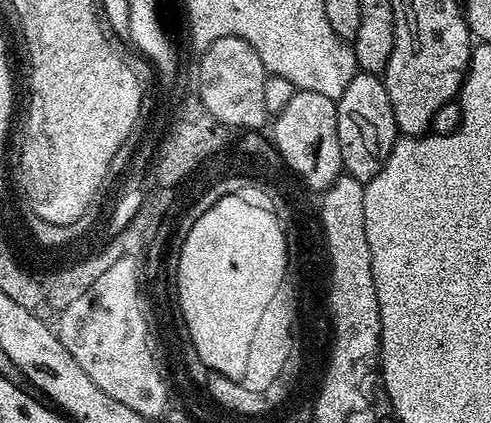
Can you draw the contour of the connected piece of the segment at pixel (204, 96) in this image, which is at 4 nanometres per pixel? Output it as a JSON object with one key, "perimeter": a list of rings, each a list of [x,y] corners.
{"perimeter":[[[222,36],[211,42],[200,58],[200,101],[223,126],[240,132],[256,132],[270,115],[266,108],[266,80],[269,75],[262,60],[246,40],[238,36]]]}

